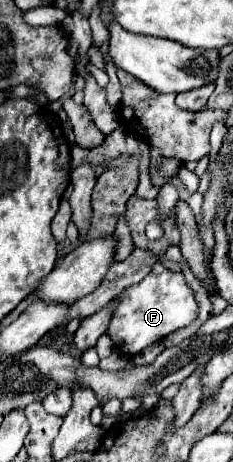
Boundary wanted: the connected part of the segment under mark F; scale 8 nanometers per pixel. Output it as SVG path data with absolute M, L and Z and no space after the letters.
M157 261L153 265L153 271L141 283L121 293L107 335L111 337L119 353L133 357L141 349L165 339L169 333L191 325L197 319L197 315L199 315L199 307L195 295L191 287L185 283L183 273L173 273Z

